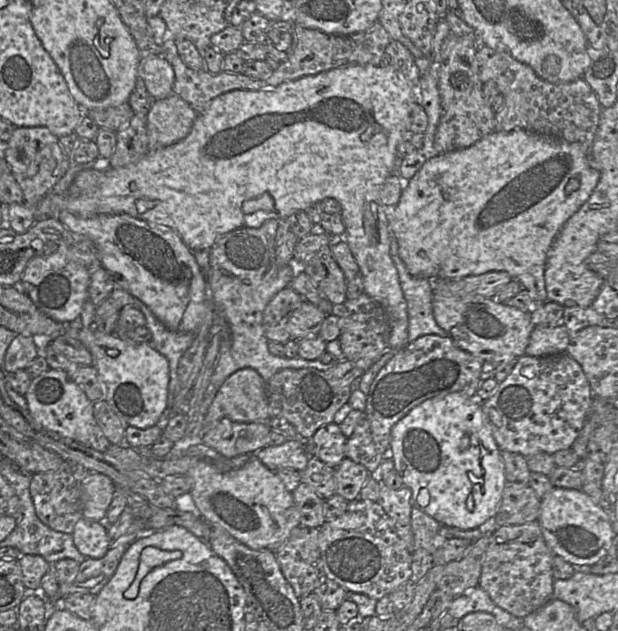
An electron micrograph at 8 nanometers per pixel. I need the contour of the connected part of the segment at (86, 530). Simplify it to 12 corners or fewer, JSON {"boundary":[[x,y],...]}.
{"boundary":[[81,518],[72,533],[86,558],[110,548],[104,523]]}

